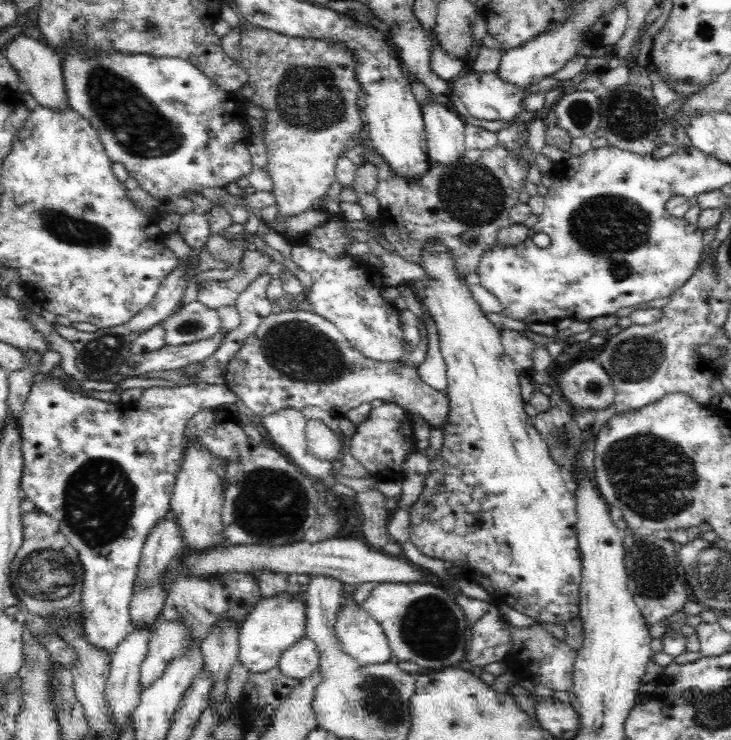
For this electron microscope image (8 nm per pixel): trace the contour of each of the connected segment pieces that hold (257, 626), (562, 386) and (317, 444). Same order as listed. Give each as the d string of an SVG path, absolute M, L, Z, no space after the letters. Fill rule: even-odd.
M280 594L272 598L264 598L255 604L249 616L246 616L238 636L238 661L246 668L249 674L266 672L278 666L282 653L290 648L297 640L306 636L306 600L301 596Z
M589 359L574 363L570 368L558 375L553 384L555 384L554 389L560 392L564 400L568 400L574 409L595 412L608 408L614 402L612 379L596 360Z
M306 419L305 439L308 452L320 460L336 460L341 443L321 419Z

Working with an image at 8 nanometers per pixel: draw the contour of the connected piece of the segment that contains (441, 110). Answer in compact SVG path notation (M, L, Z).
M426 102L421 107L427 137L429 161L448 164L466 152L465 123L446 106L438 102Z

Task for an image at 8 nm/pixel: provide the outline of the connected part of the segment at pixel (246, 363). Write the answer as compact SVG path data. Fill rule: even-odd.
M299 307L294 311L282 308L280 314L270 313L242 345L225 368L224 382L257 418L286 407L301 411L306 406L318 406L340 418L360 404L380 398L422 418L430 429L442 431L448 424L447 393L424 383L418 367L407 367L401 361L385 363L366 358L333 322L314 311Z

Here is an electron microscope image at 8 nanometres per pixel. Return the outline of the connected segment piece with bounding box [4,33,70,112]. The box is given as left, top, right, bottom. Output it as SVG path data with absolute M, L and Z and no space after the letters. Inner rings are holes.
M20 33L9 40L7 48L9 54L4 57L17 70L23 89L29 91L40 106L55 112L62 112L62 110L70 108L68 97L66 97L66 87L64 87L62 57L58 51L52 48L52 46L48 46L48 44L42 44L34 38L24 35L24 33Z

